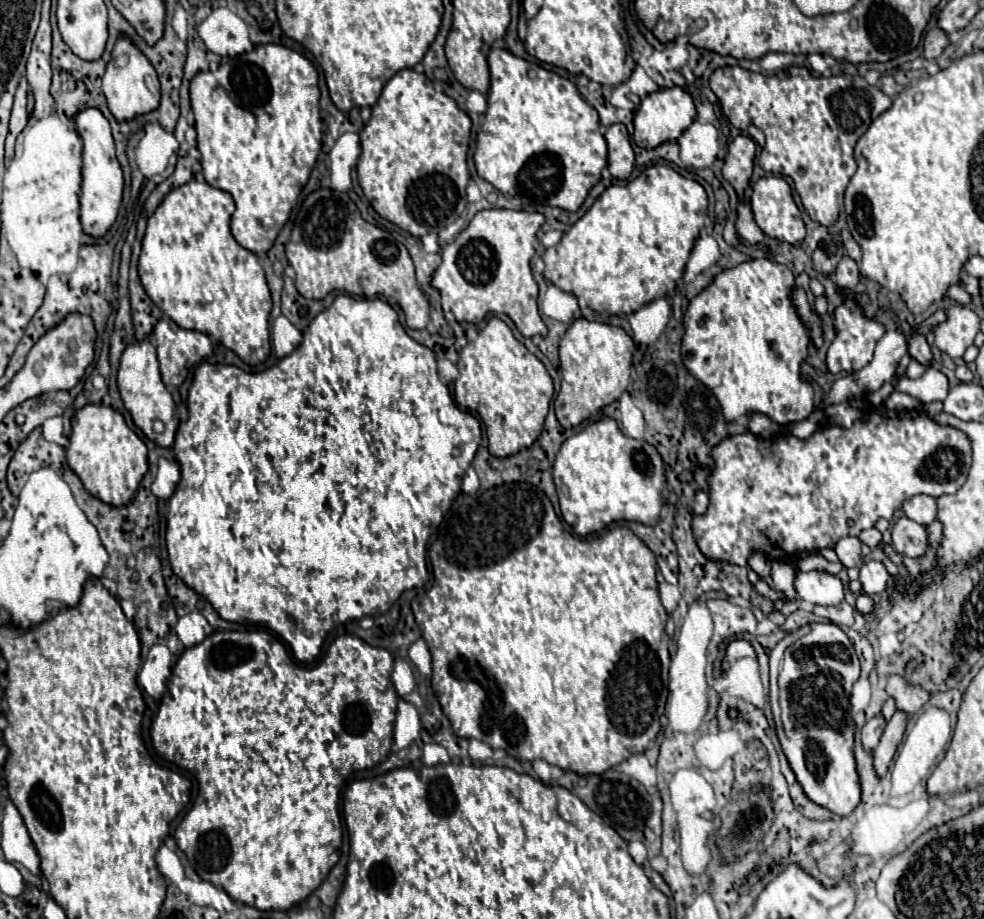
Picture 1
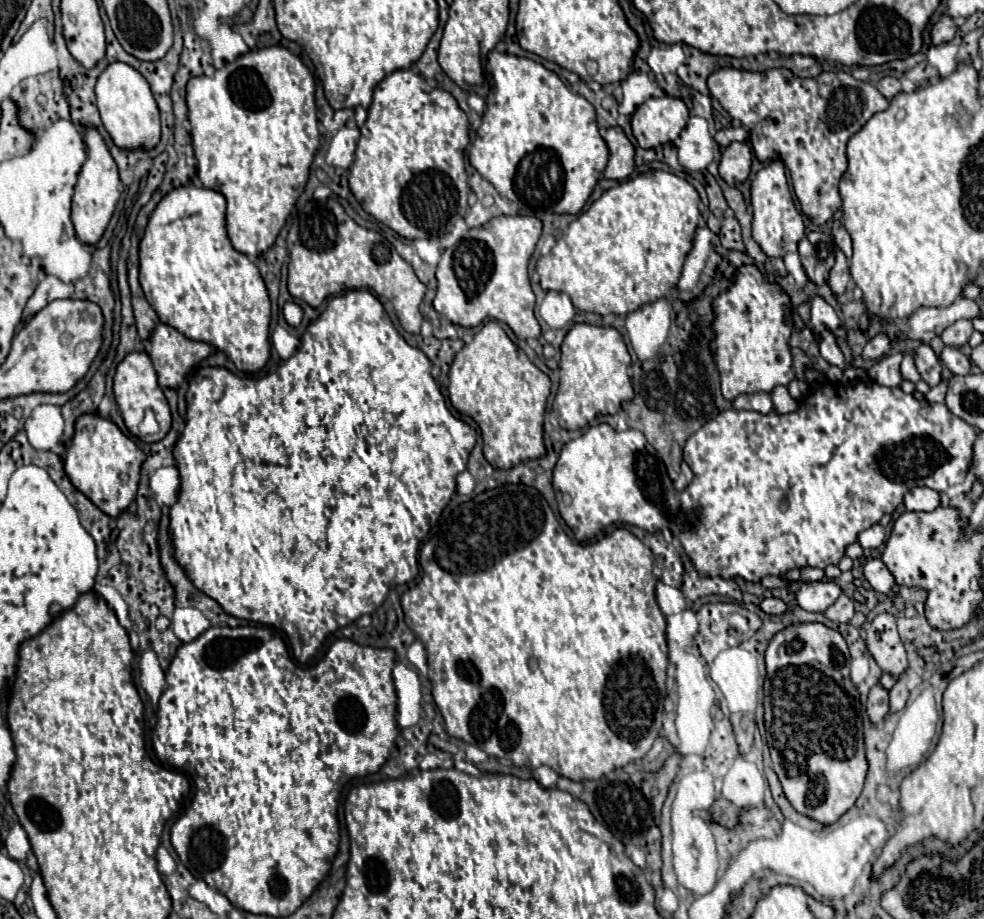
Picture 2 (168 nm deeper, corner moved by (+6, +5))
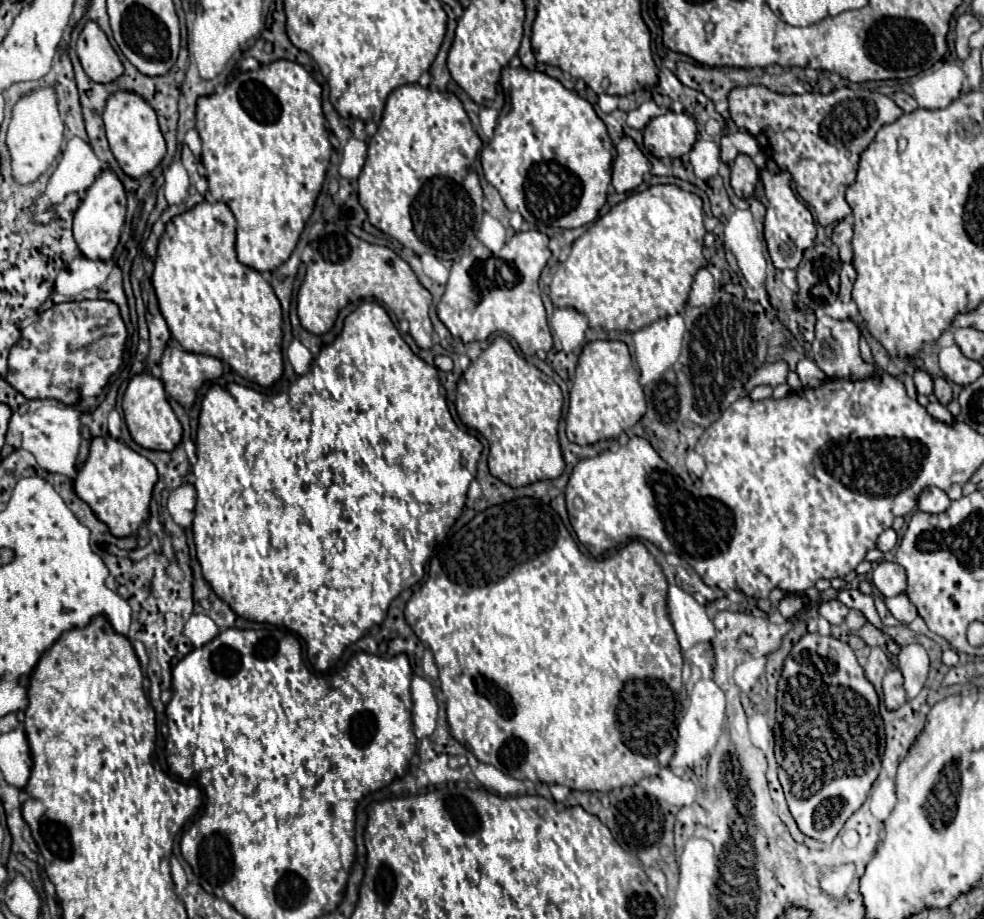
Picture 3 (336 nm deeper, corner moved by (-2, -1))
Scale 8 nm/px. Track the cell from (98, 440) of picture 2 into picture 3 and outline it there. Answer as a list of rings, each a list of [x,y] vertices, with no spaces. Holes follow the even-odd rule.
[[[108,436],[92,440],[90,456],[74,480],[74,490],[116,538],[126,538],[136,534],[142,522],[150,520],[150,498],[156,482],[156,468],[148,458]]]

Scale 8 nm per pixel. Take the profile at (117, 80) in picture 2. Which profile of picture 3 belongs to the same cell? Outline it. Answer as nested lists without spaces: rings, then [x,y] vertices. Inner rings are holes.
[[[128,92],[112,94],[112,98],[106,102],[104,126],[106,126],[110,150],[126,176],[138,180],[150,174],[162,162],[166,154],[166,142],[164,136],[160,134],[156,112],[148,106],[148,102],[144,102],[144,98],[136,98],[136,94],[128,94]]]

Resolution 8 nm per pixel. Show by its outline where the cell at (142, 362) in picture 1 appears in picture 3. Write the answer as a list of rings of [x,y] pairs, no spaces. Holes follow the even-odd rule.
[[[138,374],[130,380],[124,392],[122,410],[124,410],[124,420],[130,430],[130,436],[138,446],[148,450],[164,450],[164,452],[172,452],[178,446],[182,438],[182,426],[166,400],[164,384],[152,374]]]

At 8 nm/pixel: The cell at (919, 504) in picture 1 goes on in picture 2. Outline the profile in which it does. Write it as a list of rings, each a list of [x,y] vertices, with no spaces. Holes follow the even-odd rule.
[[[912,488],[904,496],[904,506],[906,510],[922,510],[922,512],[932,512],[940,506],[940,494],[930,490],[930,488]]]

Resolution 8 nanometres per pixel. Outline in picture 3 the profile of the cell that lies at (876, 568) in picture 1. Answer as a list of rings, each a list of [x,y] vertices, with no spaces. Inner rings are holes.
[[[880,562],[872,574],[872,580],[886,598],[906,592],[906,570],[896,562]]]

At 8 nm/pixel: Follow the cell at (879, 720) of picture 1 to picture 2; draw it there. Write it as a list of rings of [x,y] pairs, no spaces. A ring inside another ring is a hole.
[[[876,684],[868,694],[866,712],[872,724],[880,724],[888,714],[888,690],[884,690],[880,684]]]

